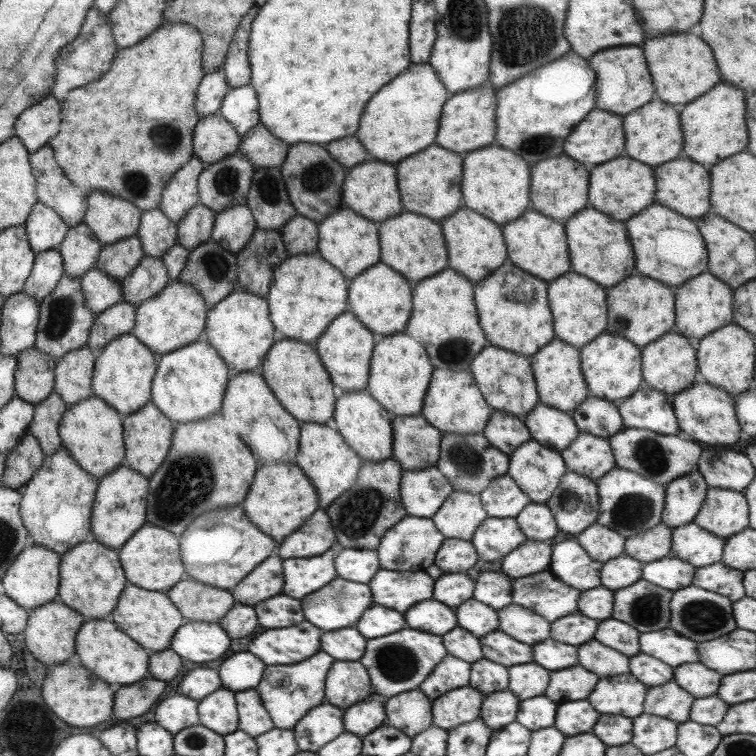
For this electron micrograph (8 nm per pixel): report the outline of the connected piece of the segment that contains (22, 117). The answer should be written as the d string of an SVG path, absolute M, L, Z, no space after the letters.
M51 96L23 110L15 122L16 137L28 153L45 146L47 140L53 134L57 134L57 128L59 128L59 102Z

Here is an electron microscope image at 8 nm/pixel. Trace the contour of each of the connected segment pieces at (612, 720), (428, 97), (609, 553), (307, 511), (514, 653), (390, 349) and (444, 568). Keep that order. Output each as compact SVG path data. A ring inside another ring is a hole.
M603 714L595 721L591 732L606 747L621 746L631 740L632 720L625 716Z
M410 63L403 74L385 84L365 104L357 130L359 142L373 158L389 164L423 150L435 140L437 120L448 97L444 85L429 63Z
M597 523L587 526L575 536L577 544L589 558L602 563L624 554L624 539L617 532Z
M269 464L255 472L255 480L240 504L245 517L262 533L271 537L277 546L287 535L294 533L318 510L318 497L305 474L293 464Z
M489 632L478 638L484 659L501 666L513 666L531 662L531 646L523 646L503 632Z
M404 332L395 333L383 337L373 346L365 391L392 416L420 415L433 369L419 342Z
M444 538L435 553L433 564L439 567L443 574L465 573L473 567L477 559L471 541Z

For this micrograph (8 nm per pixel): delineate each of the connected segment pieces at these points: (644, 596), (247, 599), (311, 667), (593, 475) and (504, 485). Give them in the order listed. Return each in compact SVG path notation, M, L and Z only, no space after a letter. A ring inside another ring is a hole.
M640 579L631 586L613 591L611 618L625 622L637 632L668 627L672 592Z
M268 556L228 591L239 604L252 607L257 602L281 592L282 559Z
M317 652L311 658L287 666L287 688L285 688L285 666L265 666L259 684L254 688L262 700L263 709L268 713L275 728L292 730L311 708L323 702L327 670L334 658L325 652Z
M579 433L577 438L559 452L567 470L596 481L615 468L607 439Z
M506 475L491 480L479 496L486 515L491 518L515 518L530 504L527 496Z

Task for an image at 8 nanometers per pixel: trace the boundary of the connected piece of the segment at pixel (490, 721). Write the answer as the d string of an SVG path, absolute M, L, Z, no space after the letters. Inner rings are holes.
M508 688L486 694L480 706L479 718L493 732L515 721L519 701Z

